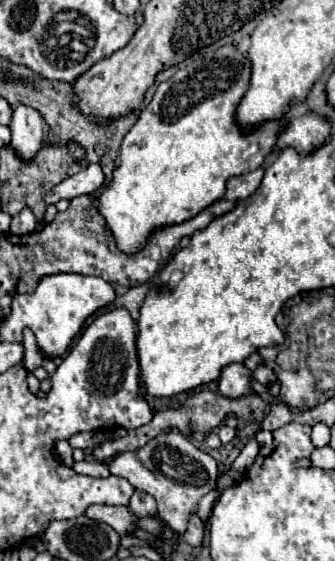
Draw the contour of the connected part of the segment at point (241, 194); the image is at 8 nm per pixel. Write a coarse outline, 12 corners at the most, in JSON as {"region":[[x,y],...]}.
{"region":[[264,171],[230,177],[228,201],[242,201],[258,189]]}

